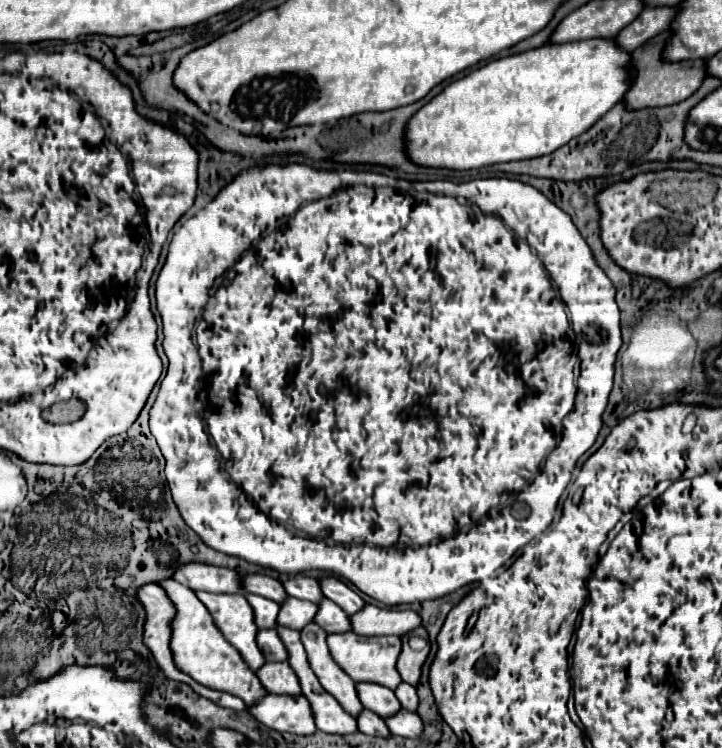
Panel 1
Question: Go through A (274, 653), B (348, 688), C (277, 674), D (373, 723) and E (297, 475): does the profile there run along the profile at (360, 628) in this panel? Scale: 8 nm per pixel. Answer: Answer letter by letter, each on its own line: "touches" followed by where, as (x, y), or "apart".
A: apart
B: apart
C: apart
D: apart
E: touches (396, 607)

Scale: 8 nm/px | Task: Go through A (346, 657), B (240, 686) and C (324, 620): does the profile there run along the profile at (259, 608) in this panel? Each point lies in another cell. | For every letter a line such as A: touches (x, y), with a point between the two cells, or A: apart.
A: apart
B: apart
C: apart

